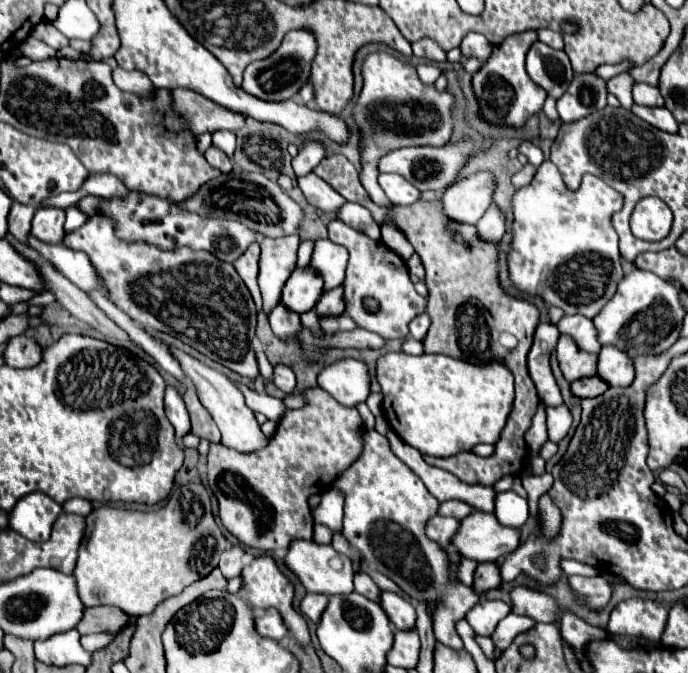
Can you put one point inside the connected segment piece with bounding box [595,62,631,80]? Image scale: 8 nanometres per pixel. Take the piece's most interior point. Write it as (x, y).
(605, 72)

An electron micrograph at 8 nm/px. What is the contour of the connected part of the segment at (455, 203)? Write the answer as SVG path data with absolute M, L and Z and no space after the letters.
M477 172L465 180L451 184L441 196L441 210L447 218L477 224L493 202L495 180L489 172Z

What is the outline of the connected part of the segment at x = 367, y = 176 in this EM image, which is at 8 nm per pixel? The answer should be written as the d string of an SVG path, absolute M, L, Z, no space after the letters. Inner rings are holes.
M371 54L363 62L363 90L355 106L355 120L363 132L363 150L361 150L361 184L371 196L371 200L383 208L391 208L393 202L385 196L377 182L377 160L391 150L405 146L443 146L451 136L451 94L437 92L431 86L421 84L415 68L403 64L401 60L389 54Z

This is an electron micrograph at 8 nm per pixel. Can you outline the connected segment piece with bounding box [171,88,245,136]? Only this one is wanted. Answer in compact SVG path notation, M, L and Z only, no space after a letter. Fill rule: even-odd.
M175 88L171 90L171 98L175 112L179 112L189 122L189 130L197 136L205 132L213 134L217 130L237 130L245 124L245 116L229 112L227 108L221 108L193 90Z

